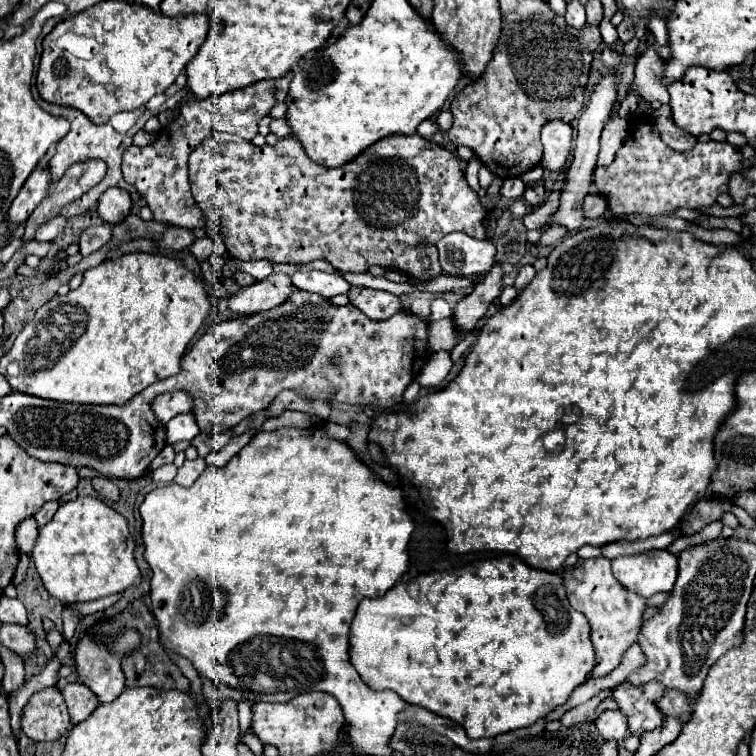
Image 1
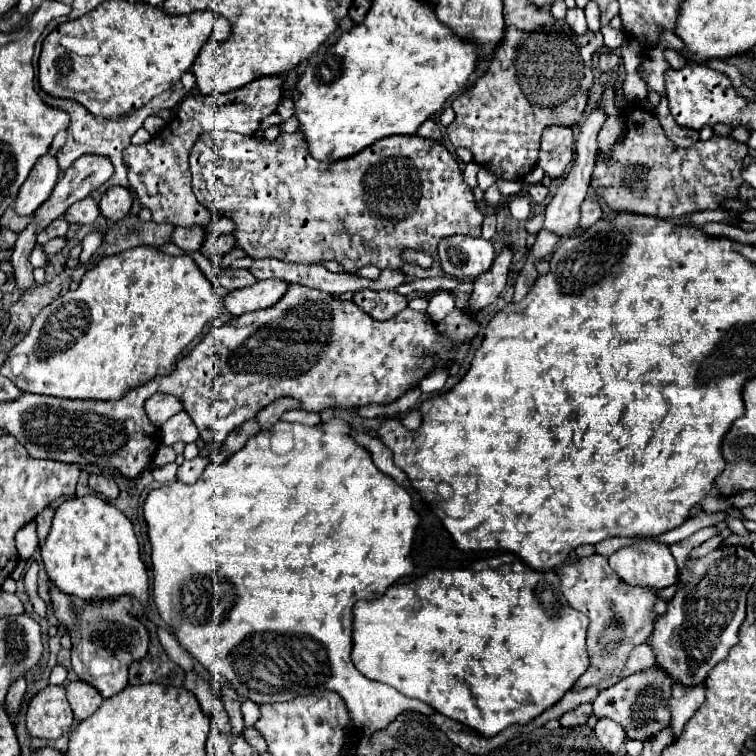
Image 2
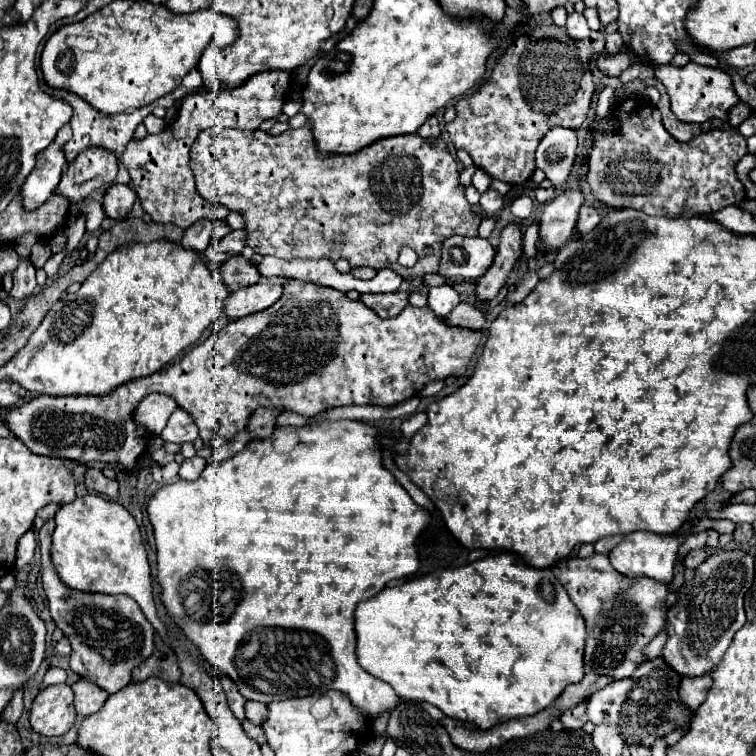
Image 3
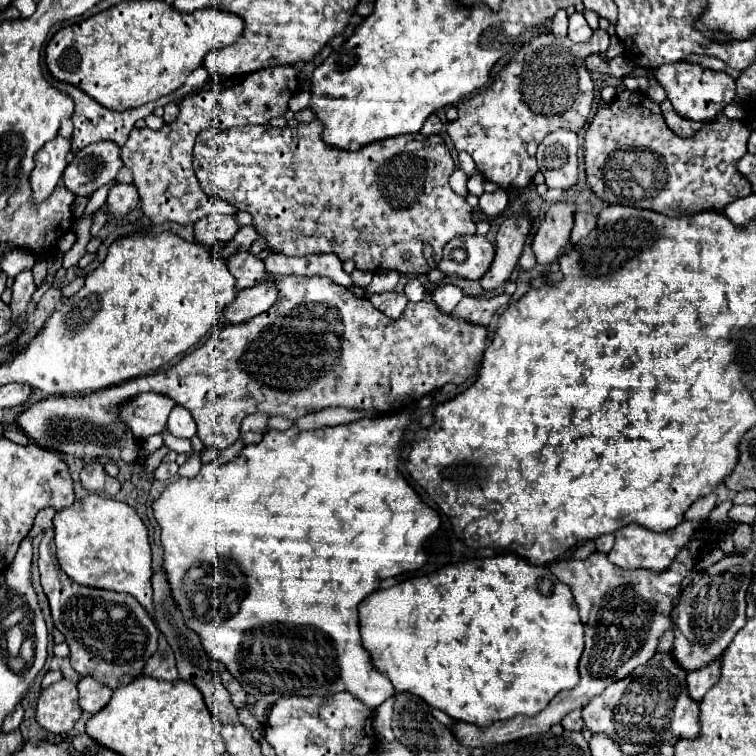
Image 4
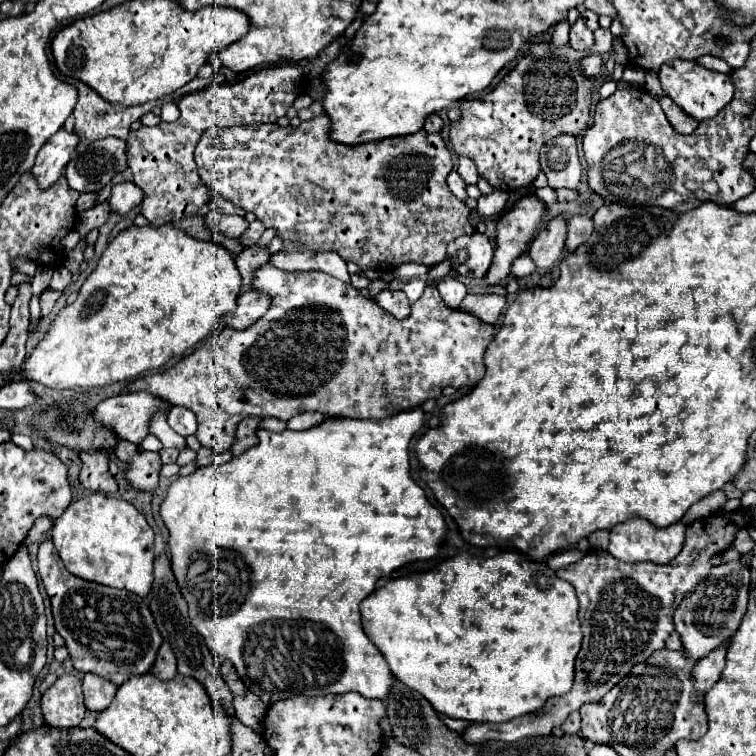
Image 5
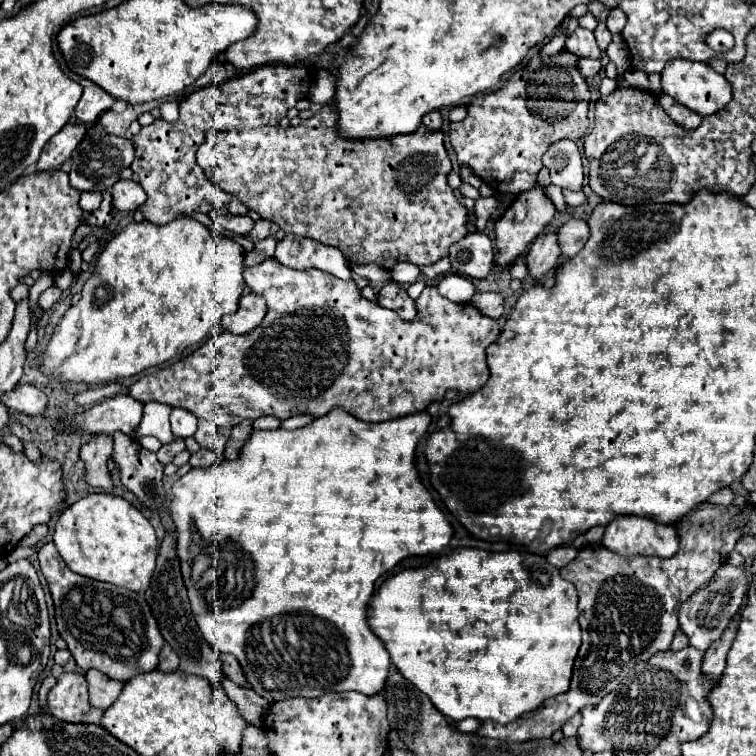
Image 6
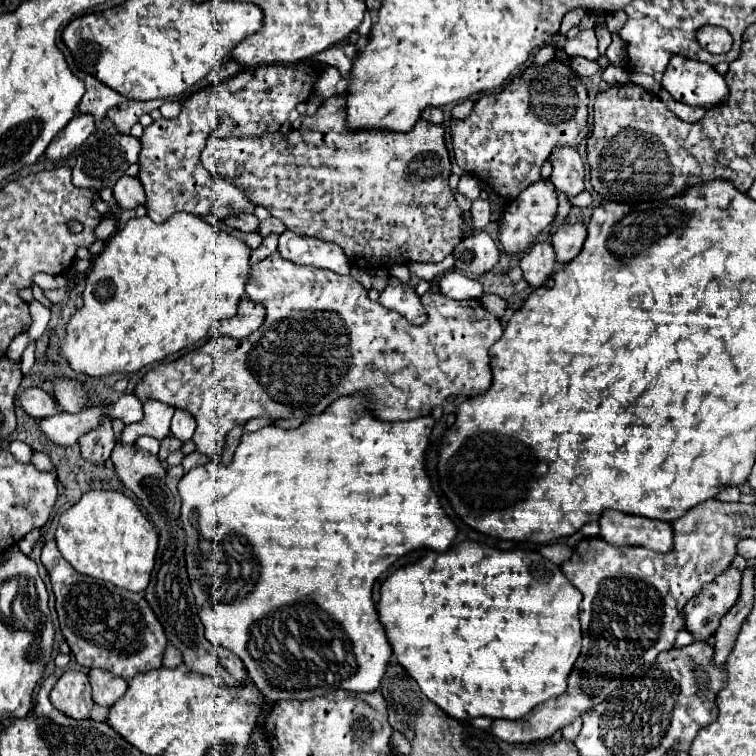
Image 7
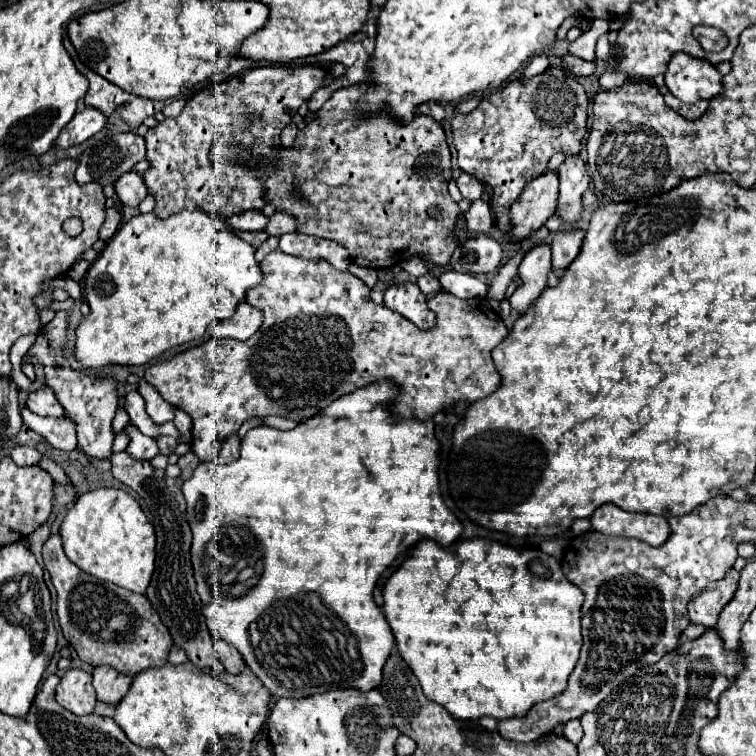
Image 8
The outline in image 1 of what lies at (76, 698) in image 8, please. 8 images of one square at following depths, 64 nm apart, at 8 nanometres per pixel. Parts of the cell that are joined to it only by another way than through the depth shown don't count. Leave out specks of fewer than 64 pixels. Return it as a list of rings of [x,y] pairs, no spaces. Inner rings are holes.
[[[44,688],[36,692],[22,710],[22,732],[34,740],[58,740],[70,730],[70,716],[58,688]]]

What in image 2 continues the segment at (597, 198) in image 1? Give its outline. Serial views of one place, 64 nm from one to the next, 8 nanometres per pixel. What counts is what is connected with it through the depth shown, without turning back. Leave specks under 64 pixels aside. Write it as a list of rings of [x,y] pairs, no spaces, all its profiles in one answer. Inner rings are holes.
[[[588,196],[584,200],[584,204],[582,204],[582,220],[580,220],[580,226],[582,228],[590,228],[592,224],[596,224],[600,220],[600,216],[602,216],[600,204],[592,196]]]

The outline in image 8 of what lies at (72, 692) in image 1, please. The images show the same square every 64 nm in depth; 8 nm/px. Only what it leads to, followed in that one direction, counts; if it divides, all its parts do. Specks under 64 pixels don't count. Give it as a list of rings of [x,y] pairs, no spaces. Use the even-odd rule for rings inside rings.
[[[96,666],[92,672],[92,678],[94,678],[92,684],[96,690],[96,698],[106,704],[118,704],[126,696],[132,684],[132,678],[116,672],[110,666]]]

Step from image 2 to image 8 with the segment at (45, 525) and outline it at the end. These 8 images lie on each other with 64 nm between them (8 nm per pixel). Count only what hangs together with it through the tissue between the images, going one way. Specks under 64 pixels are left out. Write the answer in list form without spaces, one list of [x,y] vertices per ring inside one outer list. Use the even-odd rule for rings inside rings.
[[[58,534],[44,542],[42,556],[58,592],[56,612],[62,634],[82,662],[92,666],[106,664],[126,676],[136,676],[142,670],[164,666],[168,662],[168,652],[172,648],[170,632],[144,594],[134,594],[112,582],[84,574],[64,556]]]

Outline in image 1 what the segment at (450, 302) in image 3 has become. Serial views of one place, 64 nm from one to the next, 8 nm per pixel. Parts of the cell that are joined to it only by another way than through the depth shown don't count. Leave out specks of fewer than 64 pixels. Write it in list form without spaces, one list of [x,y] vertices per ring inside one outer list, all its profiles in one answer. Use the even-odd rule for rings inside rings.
[[[434,298],[432,300],[432,320],[440,320],[440,318],[450,318],[452,316],[452,308],[444,298]]]

